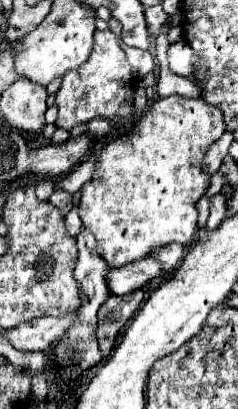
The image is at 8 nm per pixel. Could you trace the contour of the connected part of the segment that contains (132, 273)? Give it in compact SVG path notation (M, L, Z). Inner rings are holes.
M142 258L138 262L130 262L130 266L122 268L112 268L106 274L110 292L116 296L126 296L132 294L134 290L140 290L148 286L154 278L162 276L162 264L156 258Z

